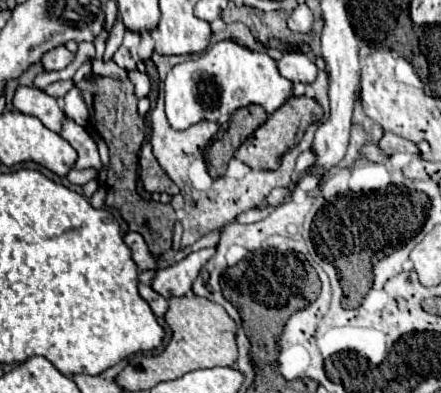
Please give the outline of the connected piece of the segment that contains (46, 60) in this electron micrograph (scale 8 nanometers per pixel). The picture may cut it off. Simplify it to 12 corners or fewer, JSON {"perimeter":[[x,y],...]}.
{"perimeter":[[54,47],[42,57],[44,71],[60,71],[74,61],[72,51]]}

